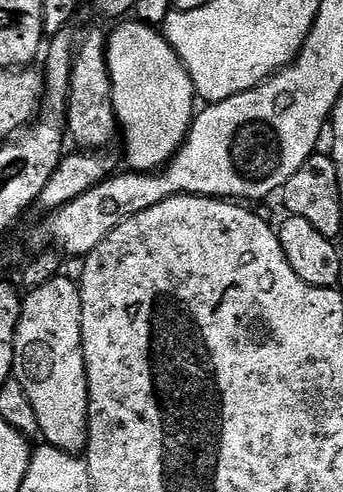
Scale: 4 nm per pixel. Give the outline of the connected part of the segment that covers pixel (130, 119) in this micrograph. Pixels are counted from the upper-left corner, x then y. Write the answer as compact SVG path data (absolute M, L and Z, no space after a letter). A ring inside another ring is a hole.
M125 20L114 34L107 38L107 68L111 80L111 96L120 137L125 137L125 158L137 172L156 172L169 165L180 150L190 126L193 125L195 91L193 81L179 56L171 48L160 29L146 26L136 20Z

